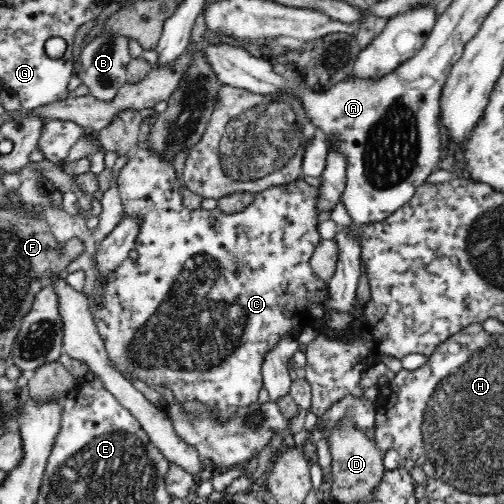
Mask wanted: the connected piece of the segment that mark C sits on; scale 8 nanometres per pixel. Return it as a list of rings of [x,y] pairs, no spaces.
[[[139,148],[136,149],[131,154],[131,160],[124,166],[120,172],[118,172],[118,177],[113,179],[113,183],[116,183],[116,188],[118,194],[120,196],[120,201],[122,201],[122,205],[124,207],[123,218],[139,218],[140,224],[138,224],[138,236],[134,238],[134,250],[136,250],[138,257],[132,258],[128,257],[124,259],[124,262],[120,263],[120,266],[117,266],[116,271],[110,274],[110,278],[108,278],[108,282],[106,282],[105,287],[105,295],[103,296],[103,303],[101,304],[100,308],[97,308],[94,312],[94,323],[96,323],[96,329],[98,329],[98,335],[102,339],[104,343],[104,349],[106,349],[106,353],[108,353],[108,359],[112,361],[112,366],[118,370],[118,372],[122,373],[126,379],[130,382],[134,380],[141,380],[146,385],[150,387],[154,387],[157,389],[158,387],[162,388],[169,388],[172,394],[178,400],[199,400],[200,402],[205,402],[208,406],[215,406],[218,411],[218,417],[222,419],[222,421],[228,421],[235,413],[236,408],[238,406],[250,406],[252,402],[256,402],[258,400],[258,392],[260,392],[260,388],[263,387],[263,380],[262,380],[262,373],[261,373],[261,366],[262,360],[264,360],[264,354],[268,352],[268,350],[274,348],[274,344],[280,340],[280,337],[284,336],[284,334],[292,334],[298,337],[300,332],[304,330],[304,328],[308,328],[308,326],[314,326],[317,329],[324,329],[324,314],[326,314],[328,310],[327,300],[328,300],[328,286],[325,284],[320,278],[316,277],[316,274],[312,271],[310,263],[310,257],[312,256],[312,252],[314,252],[316,246],[318,246],[319,242],[321,241],[320,233],[318,233],[318,229],[316,228],[316,222],[319,218],[317,216],[316,211],[316,202],[317,202],[317,194],[318,194],[318,187],[310,186],[310,184],[306,184],[302,178],[296,180],[292,183],[287,183],[284,185],[279,186],[272,186],[267,188],[266,190],[262,190],[262,192],[256,193],[253,196],[252,203],[244,210],[244,212],[238,212],[238,214],[230,214],[227,216],[223,214],[218,209],[213,210],[188,210],[183,206],[182,198],[180,194],[180,188],[184,187],[181,182],[176,180],[176,176],[174,175],[174,168],[173,164],[171,164],[165,158],[160,157],[160,154],[151,154],[148,150],[140,150]]]

